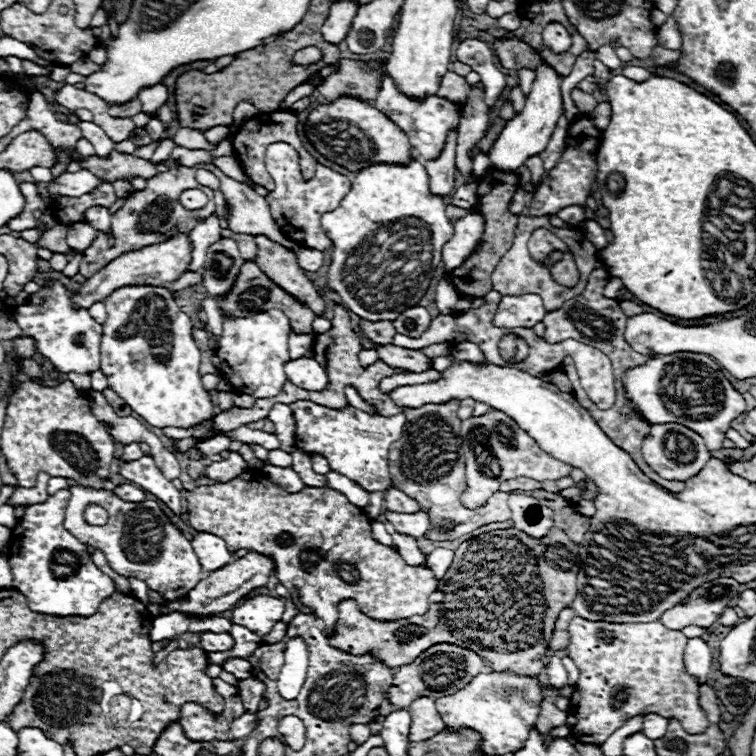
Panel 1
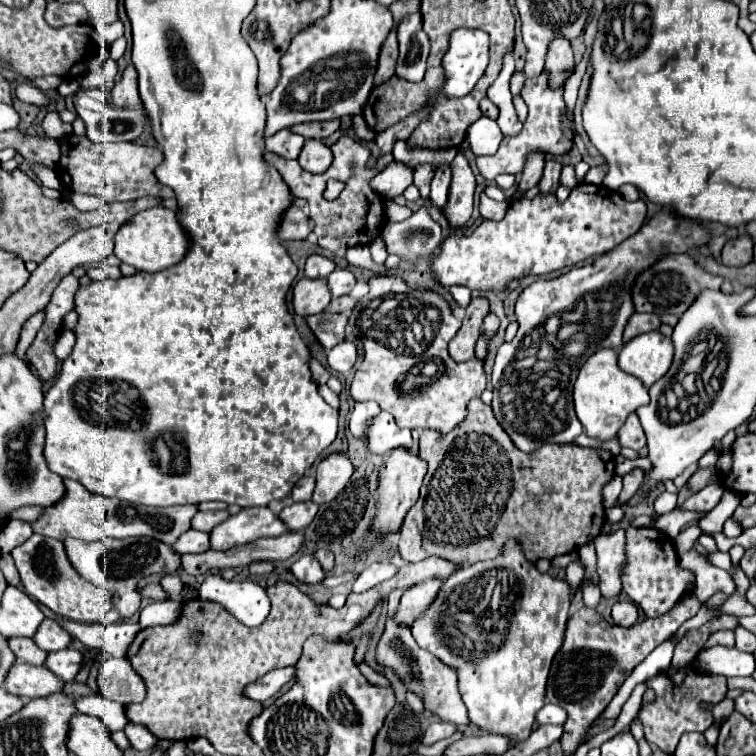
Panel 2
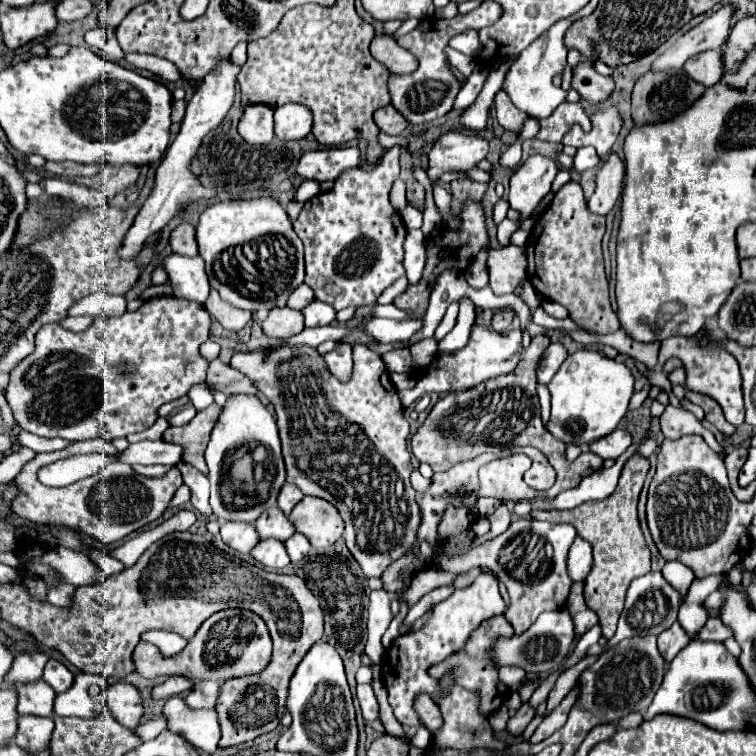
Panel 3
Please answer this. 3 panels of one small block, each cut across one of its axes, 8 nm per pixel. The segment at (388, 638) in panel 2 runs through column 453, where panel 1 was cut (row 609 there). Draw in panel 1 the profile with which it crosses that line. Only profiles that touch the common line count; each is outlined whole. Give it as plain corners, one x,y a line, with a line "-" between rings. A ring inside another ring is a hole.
716,578
698,586
684,604
676,604
660,616
660,622
670,630
682,630
688,624
698,624
702,628
712,626
724,608
736,598
742,584
734,578

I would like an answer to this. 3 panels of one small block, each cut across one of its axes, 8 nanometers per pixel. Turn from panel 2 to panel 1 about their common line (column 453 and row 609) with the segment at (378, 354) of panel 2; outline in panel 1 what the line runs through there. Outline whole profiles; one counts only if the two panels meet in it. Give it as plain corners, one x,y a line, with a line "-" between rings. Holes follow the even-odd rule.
246,470
230,482
216,482
212,486
198,486
186,494
190,526
200,532
212,532
226,542
230,542
230,552
236,554
240,548
270,556
274,562
274,576
286,588
298,590
298,602
306,608
314,608
316,616
324,622
324,630
334,632
334,604
340,600
356,600
362,614
372,620
402,620
410,616
420,616
430,608
430,594
438,590
438,582
430,568
410,566
402,556
372,538
370,520
366,514
348,502
348,498
332,488
312,488
290,494
268,480
266,474
256,470

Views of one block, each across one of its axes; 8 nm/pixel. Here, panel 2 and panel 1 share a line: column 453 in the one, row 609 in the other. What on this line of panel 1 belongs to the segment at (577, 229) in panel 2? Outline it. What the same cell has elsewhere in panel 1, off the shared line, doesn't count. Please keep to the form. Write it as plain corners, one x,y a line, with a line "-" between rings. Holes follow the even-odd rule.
254,596
234,610
232,622
246,626
256,636
264,638
272,630
272,626
282,618
282,614
284,614
282,600
272,596

